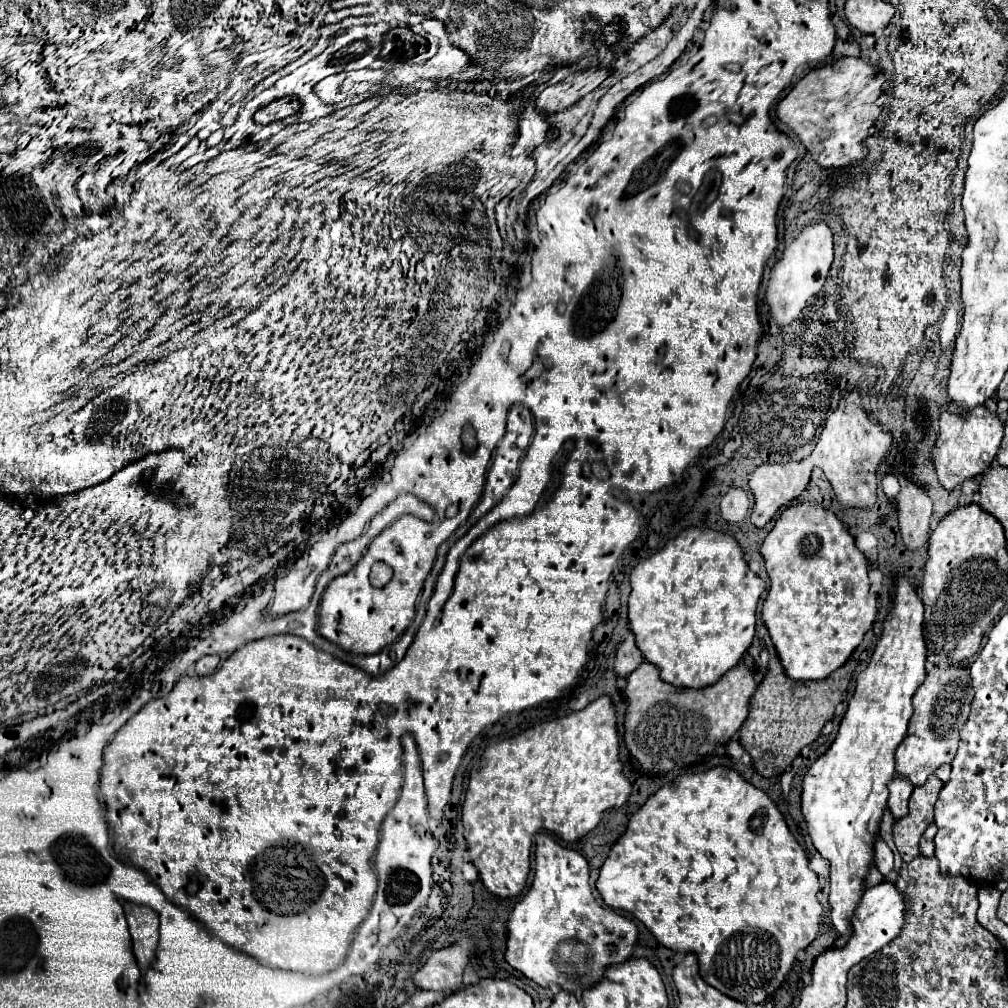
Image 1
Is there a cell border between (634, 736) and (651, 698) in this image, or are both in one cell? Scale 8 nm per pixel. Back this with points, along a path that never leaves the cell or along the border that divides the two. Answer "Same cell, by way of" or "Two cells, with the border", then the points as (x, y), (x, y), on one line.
Same cell, by way of (641, 728), (643, 713)

